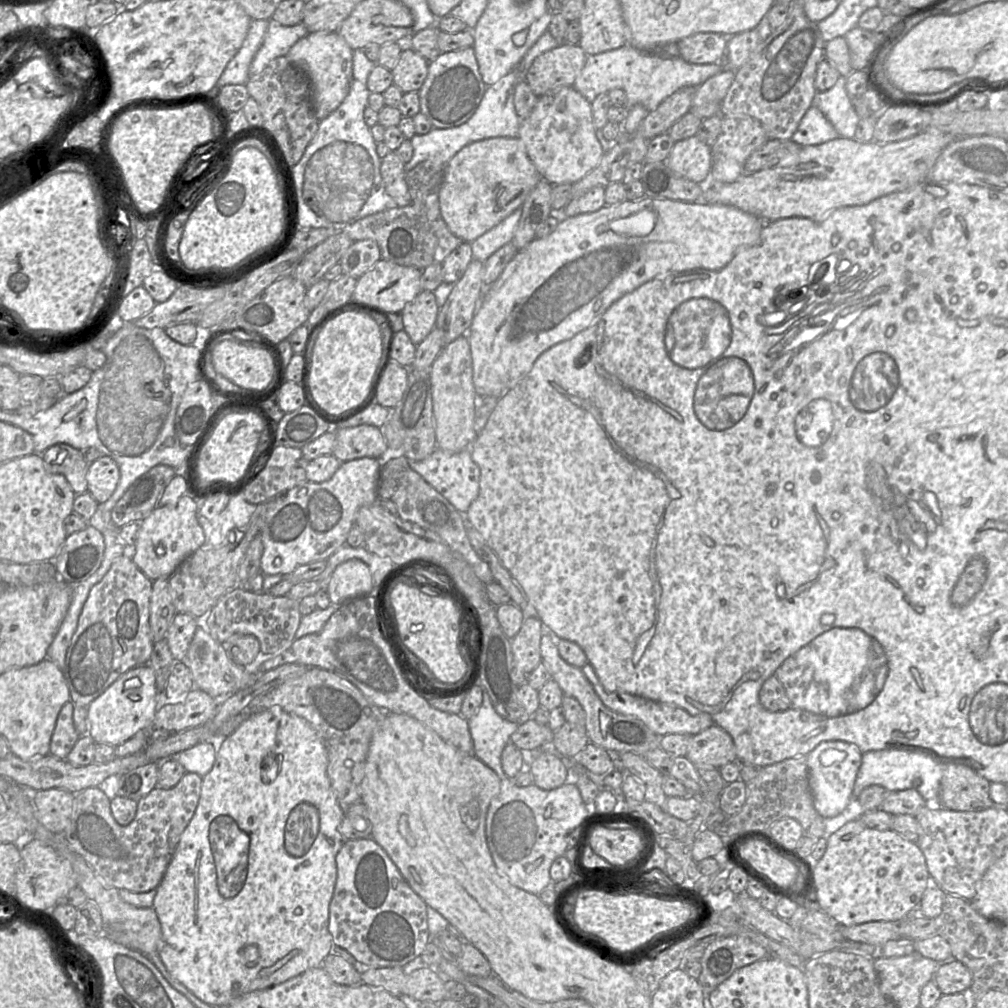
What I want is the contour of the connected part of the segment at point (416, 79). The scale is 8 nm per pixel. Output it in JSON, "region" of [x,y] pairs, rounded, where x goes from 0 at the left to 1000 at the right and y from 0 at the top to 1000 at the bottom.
{"region":[[[401,47],[392,67],[388,70],[390,83],[400,92],[415,91],[425,73],[426,61],[408,47]]]}

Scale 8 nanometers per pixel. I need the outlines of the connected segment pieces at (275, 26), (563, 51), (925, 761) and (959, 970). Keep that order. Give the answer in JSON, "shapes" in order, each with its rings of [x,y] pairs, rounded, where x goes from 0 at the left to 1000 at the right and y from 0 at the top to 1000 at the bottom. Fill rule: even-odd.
{"shapes":[[[[270,18],[262,41],[247,66],[247,76],[257,73],[273,58],[284,56],[288,48],[306,34],[304,26],[280,26]]],[[[563,42],[535,55],[523,70],[521,81],[534,95],[568,85],[579,66],[582,55],[577,48]]],[[[892,739],[872,745],[861,745],[855,748],[854,760],[851,764],[845,784],[845,795],[861,780],[872,779],[880,786],[899,783],[909,784],[920,798],[931,797],[931,787],[935,770],[934,759],[923,751],[923,745],[902,739]]],[[[943,950],[932,955],[926,972],[935,986],[946,986],[962,980],[964,965],[954,954]]]]}

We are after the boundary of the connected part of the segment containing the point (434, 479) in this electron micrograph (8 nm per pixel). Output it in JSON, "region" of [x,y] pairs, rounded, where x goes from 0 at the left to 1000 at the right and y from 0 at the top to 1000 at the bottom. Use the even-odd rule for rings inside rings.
{"region":[[[434,444],[420,456],[406,456],[406,462],[458,510],[463,508],[475,490],[476,464],[468,455],[466,444],[453,449]]]}

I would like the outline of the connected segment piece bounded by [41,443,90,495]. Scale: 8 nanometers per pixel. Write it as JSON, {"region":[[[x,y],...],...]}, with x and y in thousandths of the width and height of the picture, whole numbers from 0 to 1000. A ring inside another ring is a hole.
{"region":[[[59,439],[49,443],[41,451],[46,466],[63,471],[75,491],[87,487],[86,467],[89,460],[80,446]]]}

